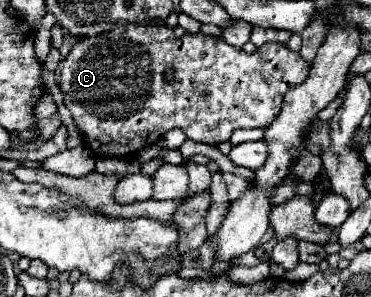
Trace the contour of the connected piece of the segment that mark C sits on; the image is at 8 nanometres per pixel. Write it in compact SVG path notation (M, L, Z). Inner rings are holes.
M135 24L115 26L107 34L95 38L81 38L61 66L59 88L67 100L67 108L73 114L79 130L87 132L87 140L93 144L99 158L129 158L141 148L153 146L159 138L179 128L187 138L205 142L211 146L229 140L233 130L239 128L267 128L279 116L283 94L307 80L309 66L299 52L287 50L285 44L269 42L255 54L235 50L227 46L223 38L211 38L201 32L175 38L173 30L163 24ZM167 66L175 68L175 80L167 82L163 72Z

